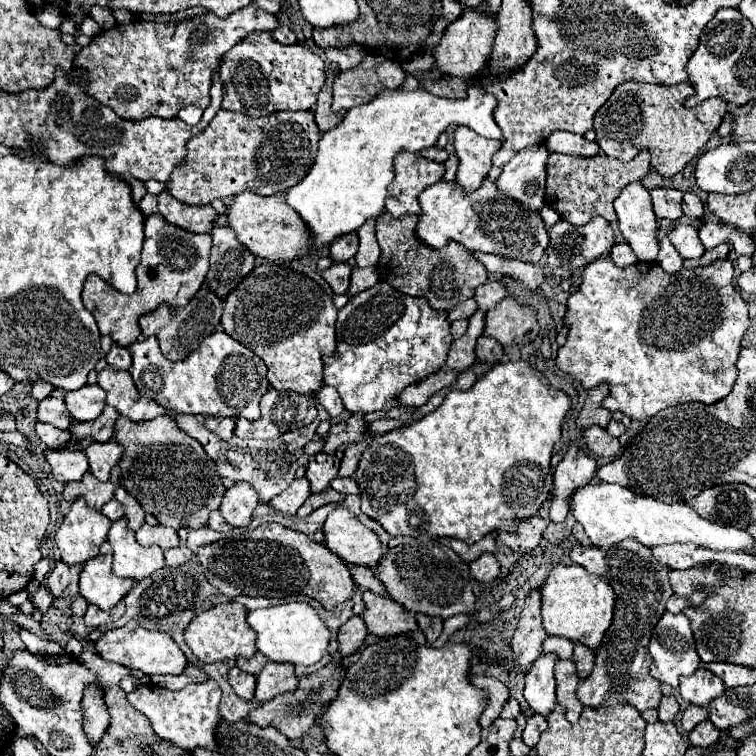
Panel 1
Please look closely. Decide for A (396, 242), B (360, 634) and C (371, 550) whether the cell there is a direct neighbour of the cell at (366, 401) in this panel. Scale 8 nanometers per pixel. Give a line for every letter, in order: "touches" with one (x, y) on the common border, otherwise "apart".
A: touches (412, 296)
B: apart
C: apart

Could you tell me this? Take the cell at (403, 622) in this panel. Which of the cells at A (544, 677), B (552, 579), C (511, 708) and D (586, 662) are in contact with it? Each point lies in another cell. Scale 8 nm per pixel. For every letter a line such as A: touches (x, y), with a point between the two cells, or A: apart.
A: apart
B: apart
C: apart
D: apart

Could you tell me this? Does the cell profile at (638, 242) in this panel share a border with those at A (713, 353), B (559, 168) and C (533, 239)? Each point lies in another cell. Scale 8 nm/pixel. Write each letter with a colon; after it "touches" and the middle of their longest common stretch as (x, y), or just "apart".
A: touches (646, 262)
B: touches (619, 194)
C: apart

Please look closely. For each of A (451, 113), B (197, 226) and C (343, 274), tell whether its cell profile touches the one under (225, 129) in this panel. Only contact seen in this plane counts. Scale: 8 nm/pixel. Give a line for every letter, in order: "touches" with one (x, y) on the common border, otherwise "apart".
A: touches (310, 168)
B: touches (184, 202)
C: apart

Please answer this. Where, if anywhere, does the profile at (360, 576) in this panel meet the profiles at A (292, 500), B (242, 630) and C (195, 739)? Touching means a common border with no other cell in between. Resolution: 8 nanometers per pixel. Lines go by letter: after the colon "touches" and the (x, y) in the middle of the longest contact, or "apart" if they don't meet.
A: apart
B: apart
C: apart

